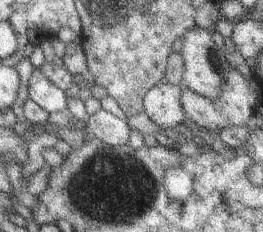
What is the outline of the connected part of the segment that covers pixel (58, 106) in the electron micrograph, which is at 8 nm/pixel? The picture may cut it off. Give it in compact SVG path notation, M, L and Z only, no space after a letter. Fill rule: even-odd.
M35 68L31 75L29 94L30 99L33 99L51 113L63 111L68 107L69 97L65 90L54 84L39 68Z

